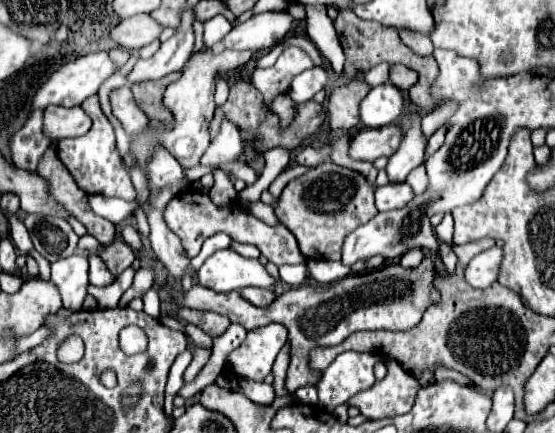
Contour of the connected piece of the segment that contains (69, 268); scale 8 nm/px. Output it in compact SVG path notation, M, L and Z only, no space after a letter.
M74 254L70 258L52 264L52 282L58 284L62 292L64 308L78 310L86 296L88 284L88 258L84 254Z

